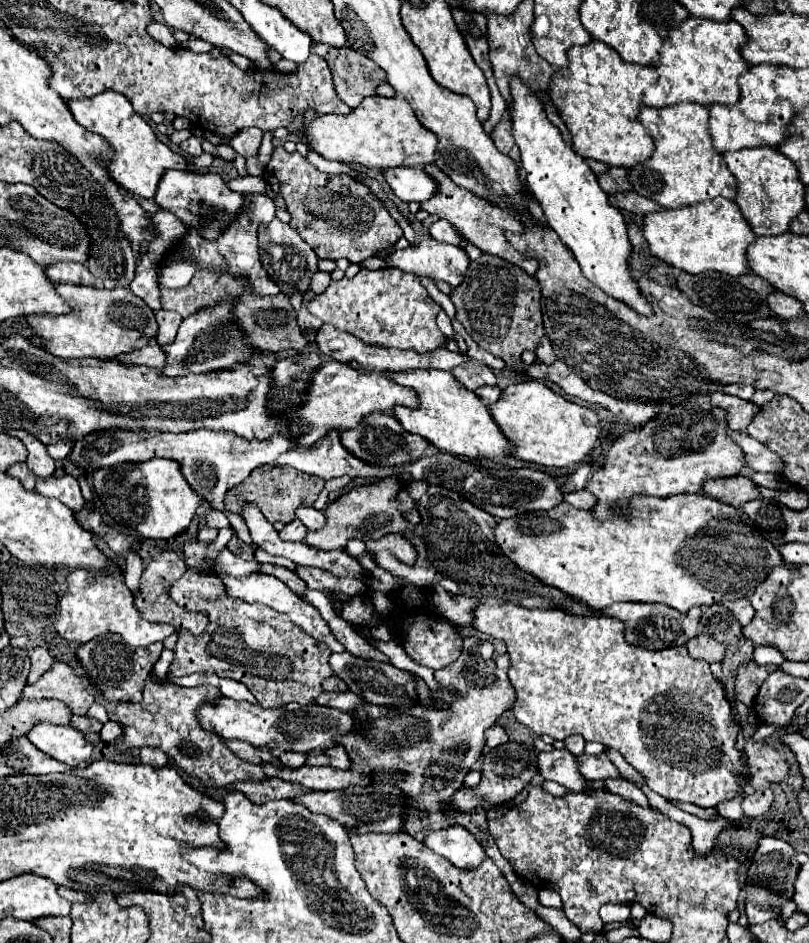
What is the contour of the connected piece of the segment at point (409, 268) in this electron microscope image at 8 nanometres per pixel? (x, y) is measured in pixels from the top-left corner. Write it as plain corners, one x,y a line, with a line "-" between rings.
422,237
418,245
394,251
386,261
390,267
398,267
406,273
426,275
434,281
446,281
452,289
462,283
470,263
464,249
438,243
432,237

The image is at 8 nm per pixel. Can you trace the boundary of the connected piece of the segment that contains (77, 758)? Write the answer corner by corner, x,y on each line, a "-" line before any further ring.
38,723
26,735
42,753
54,757
56,761
66,763
68,767
76,767
90,759
92,745
84,739
84,735
68,725
54,723

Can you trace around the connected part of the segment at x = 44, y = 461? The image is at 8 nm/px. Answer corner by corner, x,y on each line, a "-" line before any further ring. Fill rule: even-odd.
6,431
6,433
18,437
18,439
26,445
26,449
28,449
28,459
26,459
26,463
28,463
28,469
30,469
36,477
46,479
48,475
52,475
52,473
56,471
54,459
48,455
46,445
42,445
36,437
32,437
32,435
26,433
26,431

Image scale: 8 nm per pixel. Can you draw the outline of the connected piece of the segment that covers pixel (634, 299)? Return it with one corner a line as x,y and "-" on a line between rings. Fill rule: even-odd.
512,75
510,79
510,97
512,103
508,107
508,119
512,123
516,145
520,147
520,163
526,173
526,183
532,195
538,199
548,225
556,231
560,241
572,249
582,273
594,285
598,285
610,297
624,301
634,311
650,315
652,307
640,295
636,279
628,267
632,245
628,241
622,213
610,207
608,195
600,189
592,169
564,143
558,127
548,121
540,99
518,75

